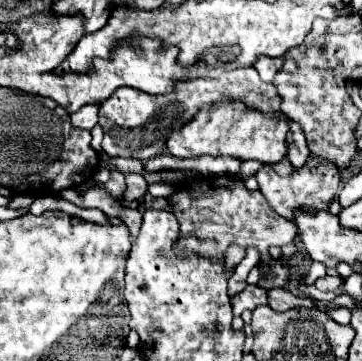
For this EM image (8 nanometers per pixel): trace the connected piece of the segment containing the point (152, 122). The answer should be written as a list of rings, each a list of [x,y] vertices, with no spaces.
[[[253,66],[245,70],[235,70],[233,74],[221,74],[215,78],[197,78],[185,84],[177,84],[173,92],[163,94],[159,98],[157,96],[153,98],[153,94],[145,94],[141,90],[121,88],[99,106],[99,126],[103,128],[105,134],[103,150],[111,158],[123,156],[123,158],[137,158],[147,162],[165,152],[165,142],[169,134],[185,126],[187,122],[191,122],[193,116],[201,110],[201,106],[223,102],[223,100],[243,102],[245,106],[269,118],[277,118],[277,120],[287,118],[281,112],[283,98],[279,96],[273,84],[267,84],[257,76],[257,70]]]

